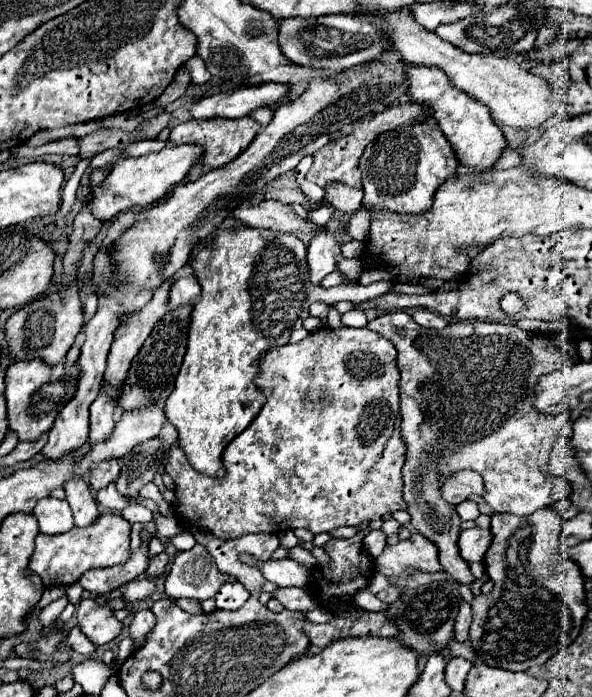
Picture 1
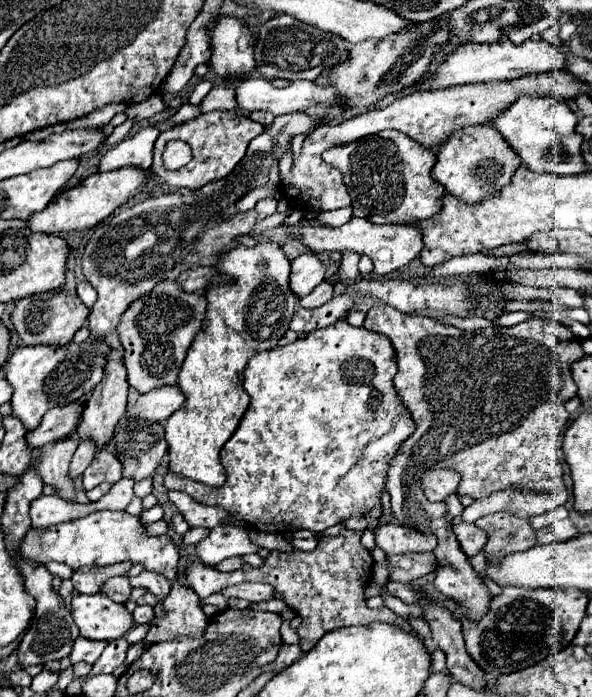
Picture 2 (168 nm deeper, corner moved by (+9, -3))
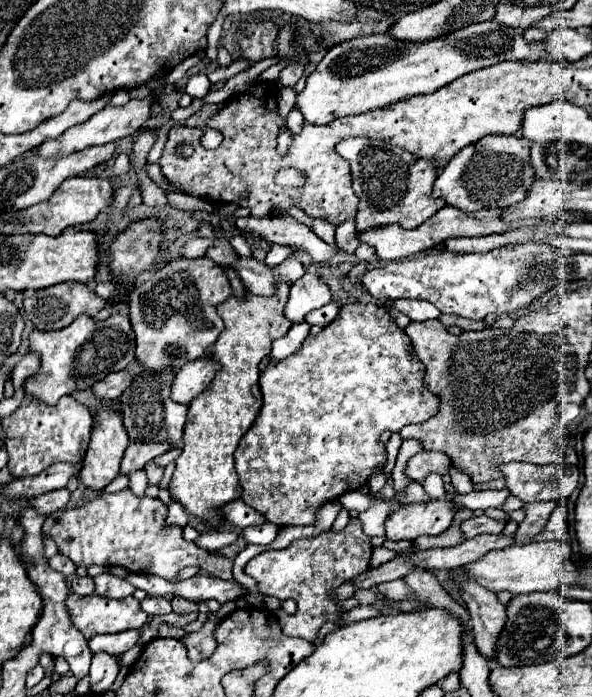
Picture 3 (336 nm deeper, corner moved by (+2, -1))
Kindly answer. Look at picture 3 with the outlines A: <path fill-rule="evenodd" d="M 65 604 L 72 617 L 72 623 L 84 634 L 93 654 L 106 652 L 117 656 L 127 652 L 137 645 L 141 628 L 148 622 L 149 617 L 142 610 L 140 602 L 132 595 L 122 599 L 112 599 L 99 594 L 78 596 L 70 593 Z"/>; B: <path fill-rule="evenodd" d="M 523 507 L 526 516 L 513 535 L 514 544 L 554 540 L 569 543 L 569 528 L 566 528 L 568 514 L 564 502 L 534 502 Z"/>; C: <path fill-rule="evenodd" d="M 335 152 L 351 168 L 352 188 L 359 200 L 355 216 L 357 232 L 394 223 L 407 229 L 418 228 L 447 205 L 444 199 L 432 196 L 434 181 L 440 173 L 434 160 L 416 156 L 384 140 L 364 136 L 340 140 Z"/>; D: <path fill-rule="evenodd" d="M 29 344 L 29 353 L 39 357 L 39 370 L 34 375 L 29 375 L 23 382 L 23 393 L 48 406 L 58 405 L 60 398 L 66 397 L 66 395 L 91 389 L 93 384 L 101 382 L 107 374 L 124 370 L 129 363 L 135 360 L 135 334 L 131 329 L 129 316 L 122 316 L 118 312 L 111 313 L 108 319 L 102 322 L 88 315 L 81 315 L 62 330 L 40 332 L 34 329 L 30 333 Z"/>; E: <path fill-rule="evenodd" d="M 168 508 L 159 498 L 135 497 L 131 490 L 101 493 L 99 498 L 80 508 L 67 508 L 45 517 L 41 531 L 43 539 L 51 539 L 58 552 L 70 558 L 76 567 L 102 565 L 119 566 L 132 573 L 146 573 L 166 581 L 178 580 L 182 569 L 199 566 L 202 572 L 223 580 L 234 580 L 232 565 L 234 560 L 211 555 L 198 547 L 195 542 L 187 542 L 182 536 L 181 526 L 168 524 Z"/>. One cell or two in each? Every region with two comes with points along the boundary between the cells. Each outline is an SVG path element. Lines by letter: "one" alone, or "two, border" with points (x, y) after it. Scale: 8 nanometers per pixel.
A: two, border (140, 630), (126, 629), (121, 632), (96, 634), (86, 640)
B: two, border (557, 503), (549, 514), (543, 528), (533, 540)
C: one
D: one
E: one

